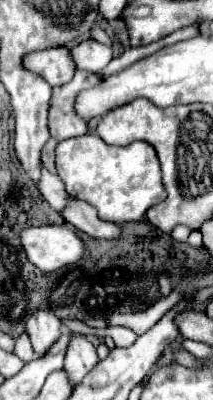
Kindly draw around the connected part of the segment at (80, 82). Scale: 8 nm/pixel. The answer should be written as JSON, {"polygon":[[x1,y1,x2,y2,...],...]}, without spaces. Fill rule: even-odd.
{"polygon":[[77,71,73,81,61,87,53,87,51,107,49,107,49,131,51,137,47,145,43,147,41,161,43,167,47,167,49,173,55,173,55,147,71,137,79,137,87,131,87,123,79,121,79,117,73,111,73,101,79,91,95,87,99,83,99,77,95,73]]}

